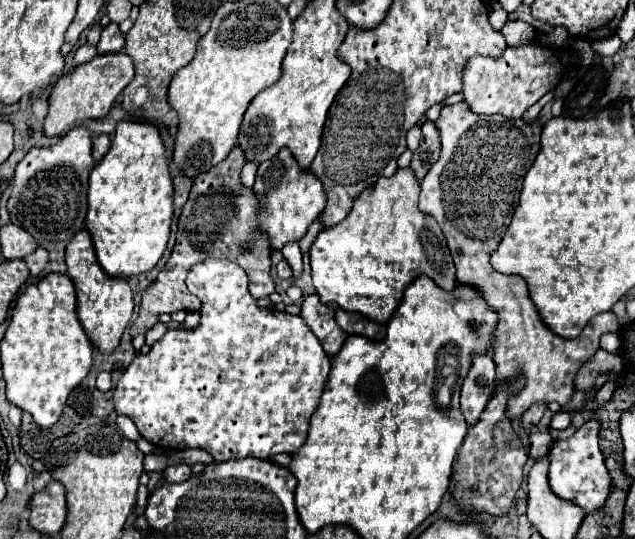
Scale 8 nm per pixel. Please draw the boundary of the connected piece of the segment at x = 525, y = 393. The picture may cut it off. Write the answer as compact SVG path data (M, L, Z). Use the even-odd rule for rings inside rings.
M463 102L453 104L453 106L443 106L441 116L435 122L435 126L437 126L439 138L441 138L441 156L431 166L431 170L425 174L425 178L421 180L419 210L423 210L423 214L433 216L437 220L437 224L441 226L443 236L449 246L449 252L453 256L455 268L457 268L457 282L463 286L475 288L475 292L479 292L483 296L483 300L487 302L487 306L491 310L495 310L499 316L499 324L497 324L495 340L493 340L493 360L495 360L495 370L497 370L495 384L503 384L503 382L509 384L519 376L525 378L525 386L507 400L507 418L509 420L519 418L533 402L553 402L555 400L561 406L565 406L571 402L573 378L575 378L577 370L599 348L599 336L605 332L619 330L617 316L613 312L603 312L599 316L593 316L591 322L583 328L581 336L577 336L575 340L559 338L539 318L539 314L529 298L527 284L519 276L499 274L489 264L489 256L491 256L491 252L497 250L499 242L503 240L503 234L507 232L513 210L517 208L523 178L539 152L539 136L541 136L543 128L539 122L523 124L523 128L519 128L519 122L507 122L505 116L477 116L477 114L469 112L467 104L463 104Z

